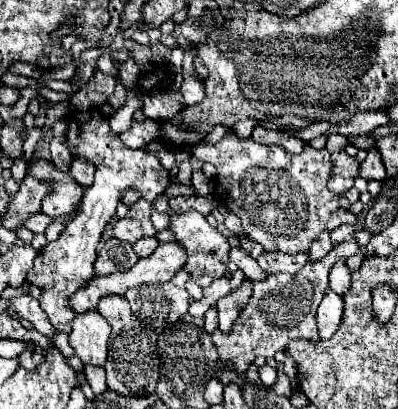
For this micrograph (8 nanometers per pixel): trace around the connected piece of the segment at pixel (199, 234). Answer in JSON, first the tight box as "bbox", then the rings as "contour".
{"bbox":[170,209,230,287],"contour":[[[190,209],[186,213],[172,213],[172,225],[170,229],[176,233],[176,241],[186,249],[188,261],[186,261],[186,271],[192,275],[192,281],[196,281],[200,287],[208,287],[214,279],[226,275],[228,267],[228,253],[230,253],[230,243],[228,237],[224,237],[216,227],[212,227],[204,215],[198,211]]]}

